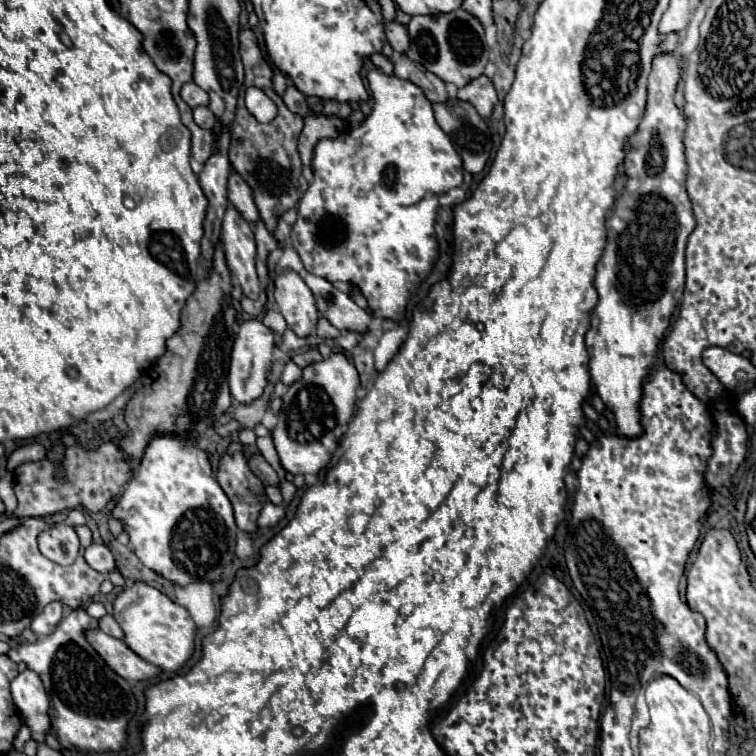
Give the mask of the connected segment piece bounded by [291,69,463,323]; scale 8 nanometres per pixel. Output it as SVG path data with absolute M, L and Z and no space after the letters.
M373 69L369 75L369 87L373 93L373 111L371 115L355 129L349 129L347 133L341 133L337 139L323 139L317 143L315 147L315 157L313 157L313 183L309 185L307 193L301 197L299 201L299 217L297 223L291 229L291 241L295 251L299 253L305 269L313 275L319 275L327 281L347 281L353 283L355 287L361 289L361 293L367 299L367 305L373 313L373 317L381 317L381 319L389 319L389 321L401 321L405 317L405 309L407 309L407 301L409 297L417 291L417 287L423 283L423 279L429 275L429 271L433 269L435 261L439 259L439 245L437 245L437 237L435 237L435 215L437 215L437 207L439 207L439 195L447 193L449 189L461 187L463 183L463 165L461 165L461 157L455 151L455 147L451 145L449 137L443 133L443 129L437 125L435 115L433 115L433 107L427 101L427 97L423 95L423 91L409 83L403 81L399 77L387 77L383 75L379 69Z

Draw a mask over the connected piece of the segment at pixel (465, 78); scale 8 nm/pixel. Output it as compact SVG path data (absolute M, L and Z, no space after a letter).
M457 9L445 15L437 15L437 17L429 17L429 15L411 17L407 31L411 37L407 57L427 67L427 71L435 73L445 83L465 87L471 79L477 79L479 75L483 75L483 69L489 61L489 47L485 41L485 31L481 23L465 9Z

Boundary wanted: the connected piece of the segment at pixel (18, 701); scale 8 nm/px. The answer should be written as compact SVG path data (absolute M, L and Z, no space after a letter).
M29 669L17 675L11 681L11 697L23 717L23 723L31 731L31 739L35 743L43 743L45 735L51 729L51 717L49 717L49 697L43 689L39 675L35 675Z

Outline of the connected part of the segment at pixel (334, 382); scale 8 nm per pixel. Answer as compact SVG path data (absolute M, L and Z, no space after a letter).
M341 353L303 369L303 377L287 389L283 409L277 415L279 423L273 429L273 443L283 469L293 475L317 475L329 465L333 451L337 449L337 439L345 433L345 427L355 413L357 387L359 375L355 365L349 363Z

